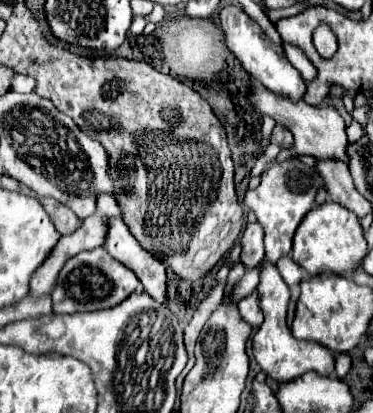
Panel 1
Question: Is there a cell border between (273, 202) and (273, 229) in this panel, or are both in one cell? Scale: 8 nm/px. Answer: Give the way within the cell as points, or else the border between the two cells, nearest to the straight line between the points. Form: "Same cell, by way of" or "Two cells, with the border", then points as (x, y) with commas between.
Same cell, by way of (273, 216)

